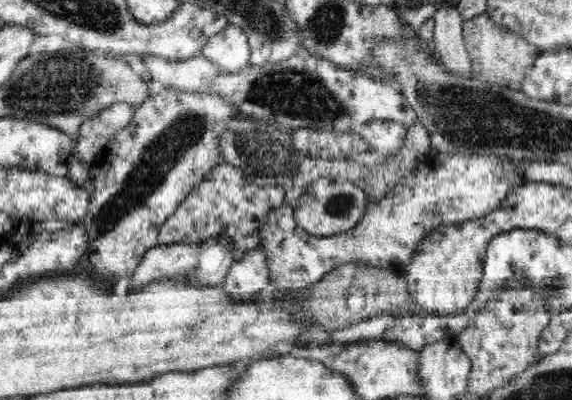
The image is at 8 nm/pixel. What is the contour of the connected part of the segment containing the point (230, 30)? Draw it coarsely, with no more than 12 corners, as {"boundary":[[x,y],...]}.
{"boundary":[[229,24],[201,55],[227,73],[250,62],[247,34]]}

